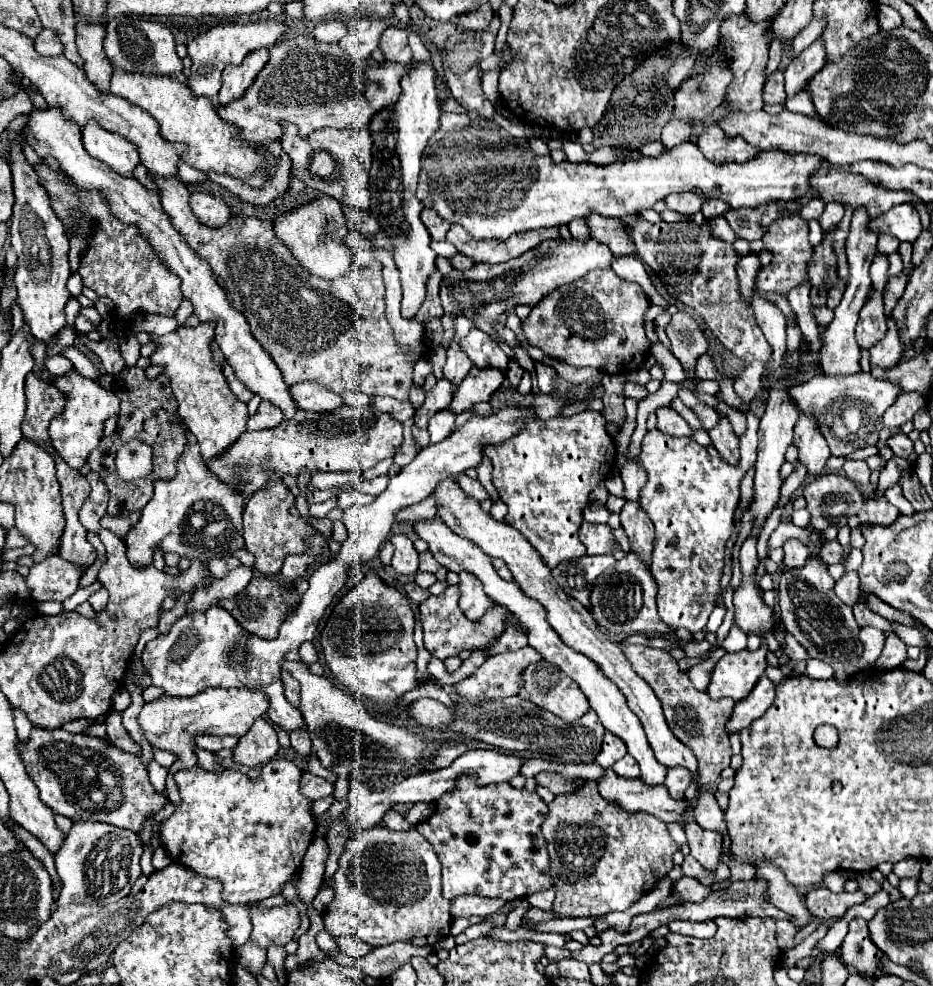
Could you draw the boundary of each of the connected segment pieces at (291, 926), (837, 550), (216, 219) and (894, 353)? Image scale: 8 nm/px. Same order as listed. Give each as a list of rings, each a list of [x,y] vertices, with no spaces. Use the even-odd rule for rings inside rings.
[[[294,904],[274,908],[250,906],[250,916],[252,916],[250,940],[260,944],[262,948],[266,948],[270,942],[284,946],[286,942],[292,940],[294,932],[300,926],[300,912]]]
[[[838,540],[834,542],[824,542],[822,550],[820,550],[820,558],[826,562],[826,564],[836,564],[842,556],[842,546],[838,544]]]
[[[194,192],[190,196],[190,208],[198,220],[210,228],[224,226],[232,216],[230,206],[224,202],[224,198],[210,192]]]
[[[888,316],[886,324],[888,324],[888,330],[886,330],[884,338],[870,350],[870,354],[872,354],[870,362],[876,366],[882,366],[882,368],[890,368],[890,366],[898,364],[898,360],[902,358],[902,350],[904,350],[900,330],[898,330],[894,318]]]

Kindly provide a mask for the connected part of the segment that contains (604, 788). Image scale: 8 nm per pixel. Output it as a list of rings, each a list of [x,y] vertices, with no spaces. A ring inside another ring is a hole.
[[[612,768],[604,770],[604,774],[596,780],[596,786],[598,786],[598,794],[602,794],[604,800],[616,802],[616,804],[622,806],[626,812],[638,812],[638,810],[648,812],[648,814],[660,818],[662,822],[680,822],[680,824],[684,824],[684,822],[688,820],[690,812],[692,812],[692,810],[690,810],[690,804],[688,804],[686,800],[674,800],[674,798],[670,798],[666,786],[650,788],[650,786],[646,786],[640,778],[634,778],[634,780],[632,780],[632,778],[622,778],[622,776],[618,776]]]

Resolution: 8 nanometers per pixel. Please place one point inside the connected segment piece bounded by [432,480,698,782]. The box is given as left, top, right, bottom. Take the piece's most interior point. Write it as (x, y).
(573, 623)

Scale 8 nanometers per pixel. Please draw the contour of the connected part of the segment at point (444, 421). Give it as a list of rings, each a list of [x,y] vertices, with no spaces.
[[[440,410],[438,414],[434,414],[428,424],[428,432],[430,432],[432,442],[442,442],[444,438],[448,438],[448,434],[454,428],[454,420],[456,420],[456,416],[450,414],[450,410]]]

